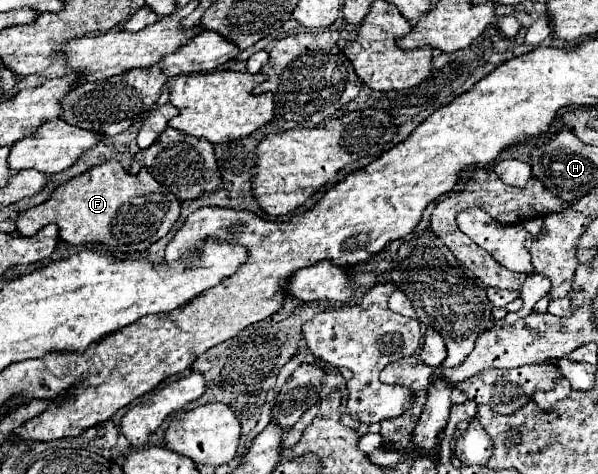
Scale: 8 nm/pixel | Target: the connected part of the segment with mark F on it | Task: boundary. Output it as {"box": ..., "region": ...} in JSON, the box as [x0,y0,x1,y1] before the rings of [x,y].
{"box":[17,159,177,253],"region":[[[111,159],[59,185],[45,203],[23,211],[17,219],[17,231],[31,237],[47,223],[55,223],[59,237],[67,243],[101,243],[121,253],[139,253],[165,237],[177,219],[177,197],[165,191],[149,171],[141,169],[137,175],[129,175],[119,161]]]}

